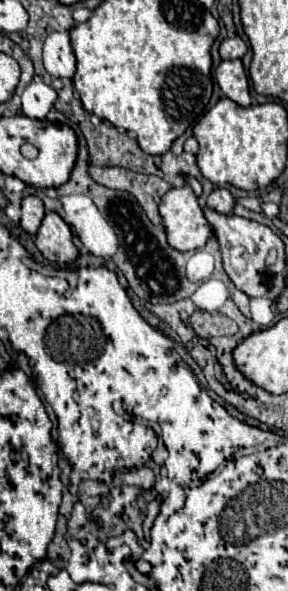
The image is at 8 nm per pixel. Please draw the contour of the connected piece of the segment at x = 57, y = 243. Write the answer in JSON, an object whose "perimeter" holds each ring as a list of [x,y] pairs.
{"perimeter":[[[48,212],[44,216],[34,244],[46,260],[56,264],[70,264],[78,256],[76,246],[72,244],[70,226],[56,212]]]}

